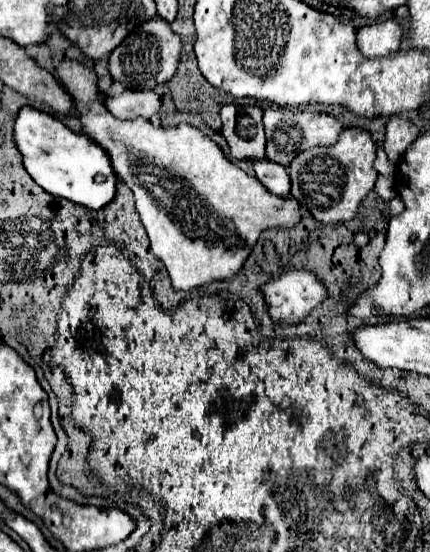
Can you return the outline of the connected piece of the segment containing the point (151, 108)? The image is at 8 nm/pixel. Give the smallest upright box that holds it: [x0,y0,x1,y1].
[104,91,162,119]

